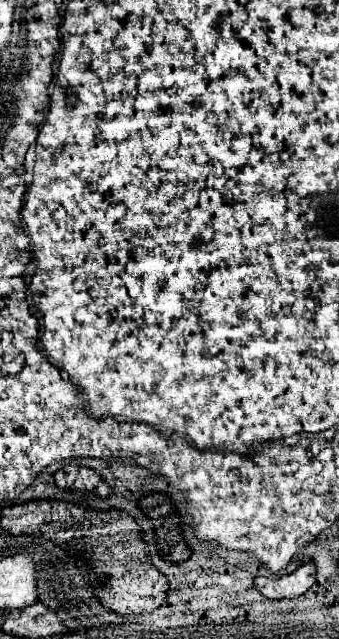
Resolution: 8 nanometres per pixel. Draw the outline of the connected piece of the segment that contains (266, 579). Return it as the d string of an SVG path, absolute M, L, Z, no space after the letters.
M312 562L302 564L286 576L256 576L256 586L266 598L298 598L310 590L316 582L316 566Z

